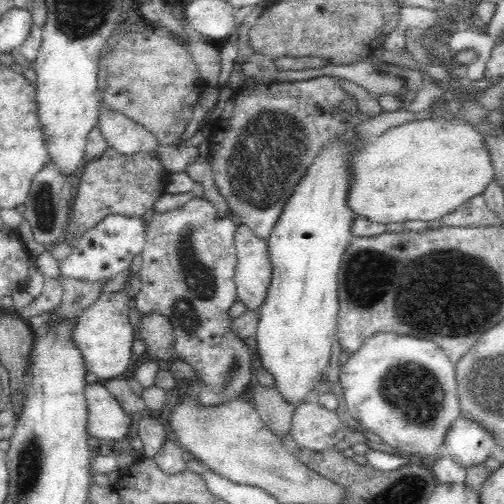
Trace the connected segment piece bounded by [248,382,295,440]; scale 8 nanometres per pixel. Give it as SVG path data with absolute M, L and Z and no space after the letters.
M254 382L248 394L254 402L254 407L264 425L283 440L283 434L289 432L294 416L295 406L287 402L282 395L274 388L263 386Z

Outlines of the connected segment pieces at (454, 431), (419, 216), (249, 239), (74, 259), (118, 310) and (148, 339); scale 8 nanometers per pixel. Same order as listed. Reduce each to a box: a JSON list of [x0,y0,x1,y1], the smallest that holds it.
[[441,416,497,468],[347,116,495,225],[234,224,273,311],[60,215,147,280],[71,292,136,378],[140,311,175,361]]

